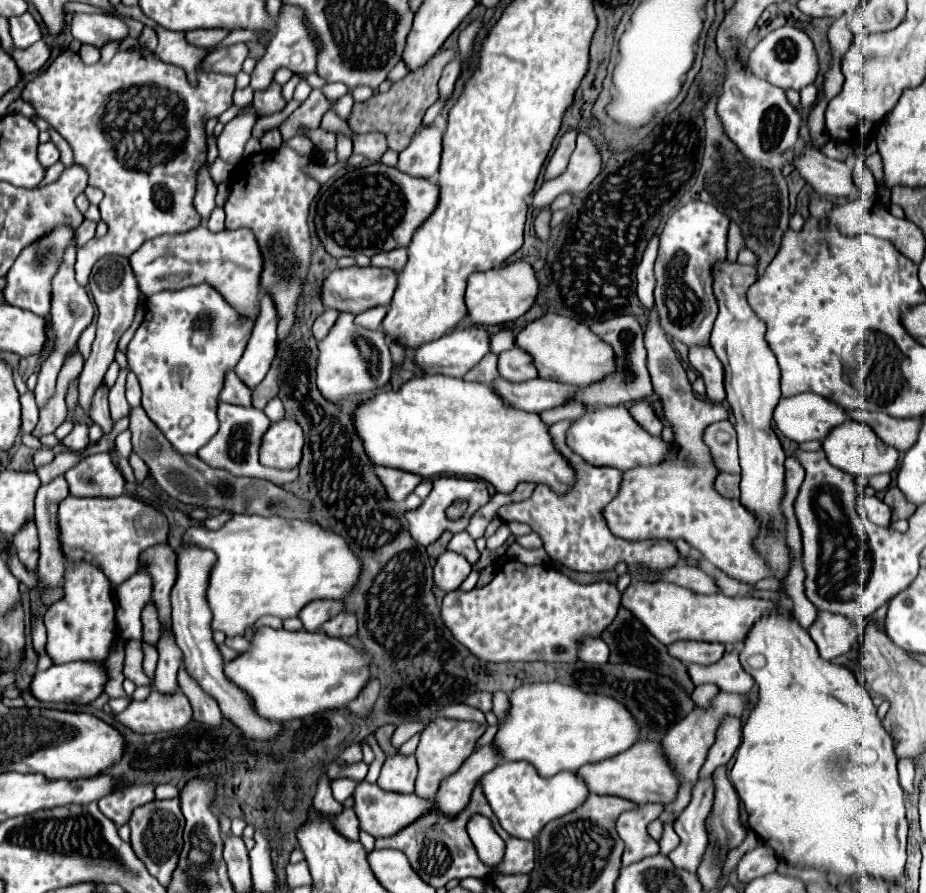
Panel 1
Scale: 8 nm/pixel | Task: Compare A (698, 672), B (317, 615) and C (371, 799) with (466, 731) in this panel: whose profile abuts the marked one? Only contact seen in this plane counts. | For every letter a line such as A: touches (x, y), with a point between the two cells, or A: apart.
A: apart
B: apart
C: touches (423, 799)

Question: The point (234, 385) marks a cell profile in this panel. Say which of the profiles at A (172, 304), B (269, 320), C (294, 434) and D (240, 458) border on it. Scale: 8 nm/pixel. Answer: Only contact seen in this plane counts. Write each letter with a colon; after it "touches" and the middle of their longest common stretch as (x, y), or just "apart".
A: touches (223, 384)
B: touches (241, 380)
C: apart
D: touches (235, 404)

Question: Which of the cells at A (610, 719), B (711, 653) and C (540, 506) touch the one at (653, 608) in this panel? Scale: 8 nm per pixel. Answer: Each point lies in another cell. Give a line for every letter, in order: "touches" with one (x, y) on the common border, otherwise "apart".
A: apart
B: touches (696, 640)
C: touches (639, 582)

